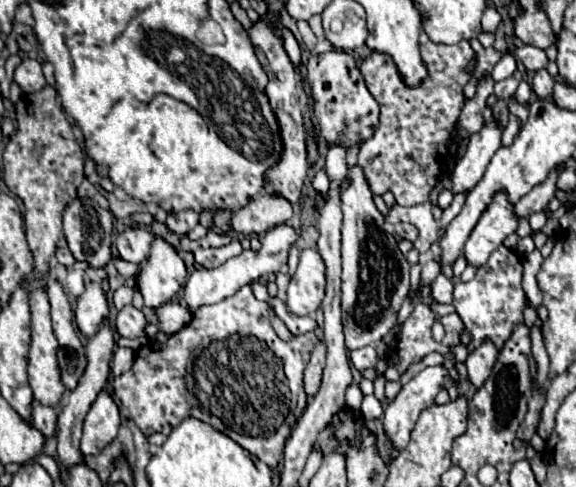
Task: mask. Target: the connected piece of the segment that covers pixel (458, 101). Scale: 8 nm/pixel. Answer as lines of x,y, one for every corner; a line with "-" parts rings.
424,33
420,37
420,49
428,67
428,77
416,89
404,85
388,55
372,53
360,65
366,87
380,105
380,127
374,137
360,147
358,167
362,167
372,193
382,195
384,191
392,191
400,205
418,205
428,201
430,189
448,165
450,131
458,123
458,115
464,107
462,89
470,79
470,73
464,69
474,57
468,41
440,45
430,41

